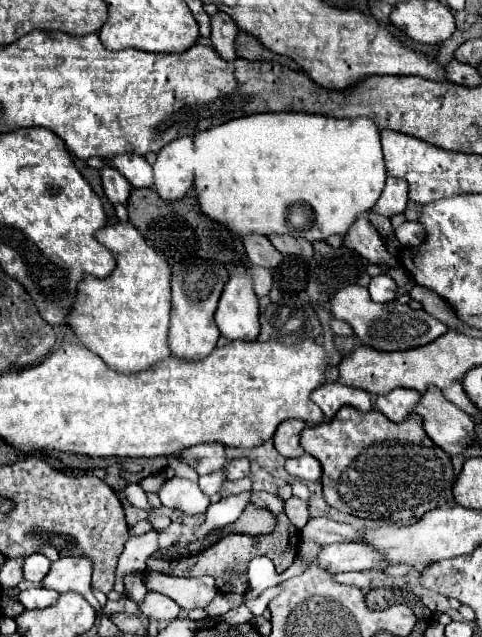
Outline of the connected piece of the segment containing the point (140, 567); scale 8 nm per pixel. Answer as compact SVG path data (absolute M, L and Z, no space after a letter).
M149 531L145 535L131 535L123 555L119 557L119 565L116 568L116 581L114 590L121 595L121 599L127 599L123 579L129 571L145 571L145 561L159 549L157 543L157 531Z

